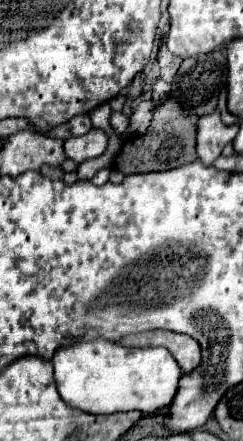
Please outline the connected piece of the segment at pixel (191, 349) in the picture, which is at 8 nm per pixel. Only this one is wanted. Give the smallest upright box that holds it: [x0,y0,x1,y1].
[119,330,201,374]

